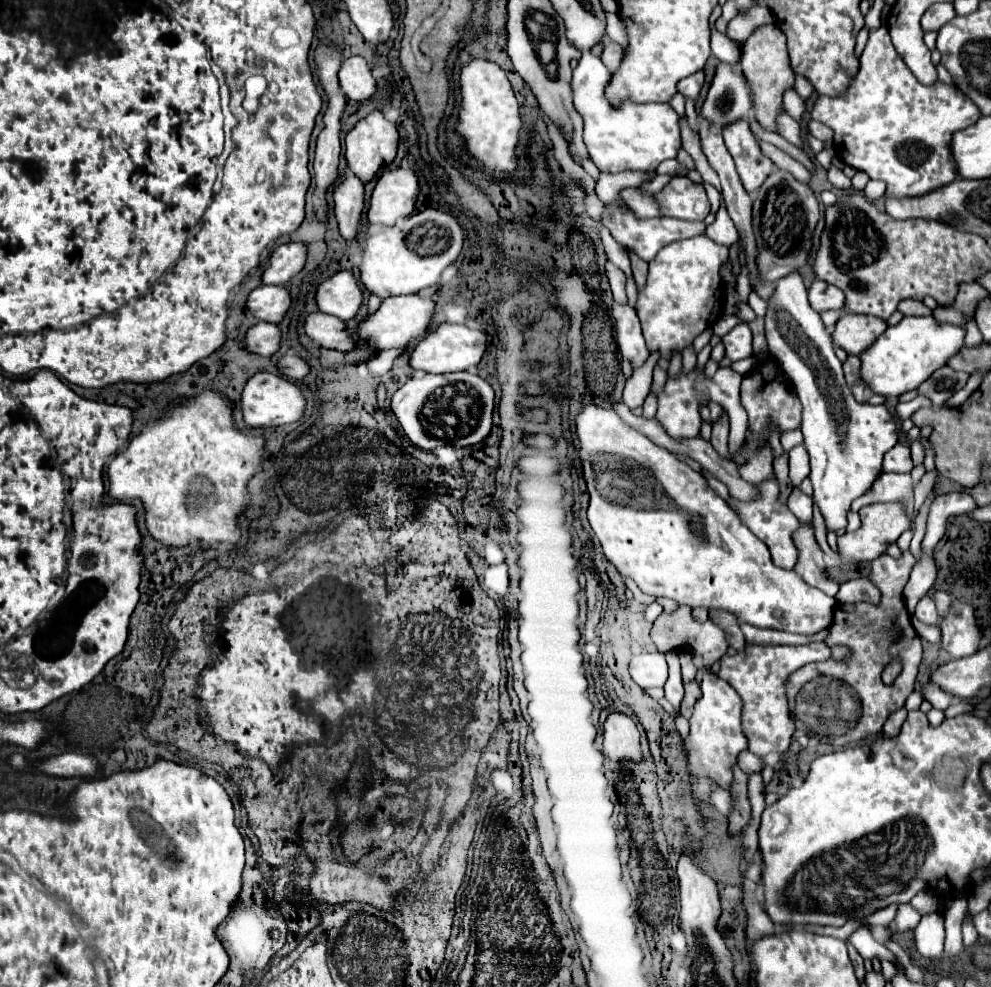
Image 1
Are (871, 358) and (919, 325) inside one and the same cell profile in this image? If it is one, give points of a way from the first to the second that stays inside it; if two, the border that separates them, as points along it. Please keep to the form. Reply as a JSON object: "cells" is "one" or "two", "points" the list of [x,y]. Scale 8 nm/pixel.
{"cells":"one","points":[[895,343]]}

